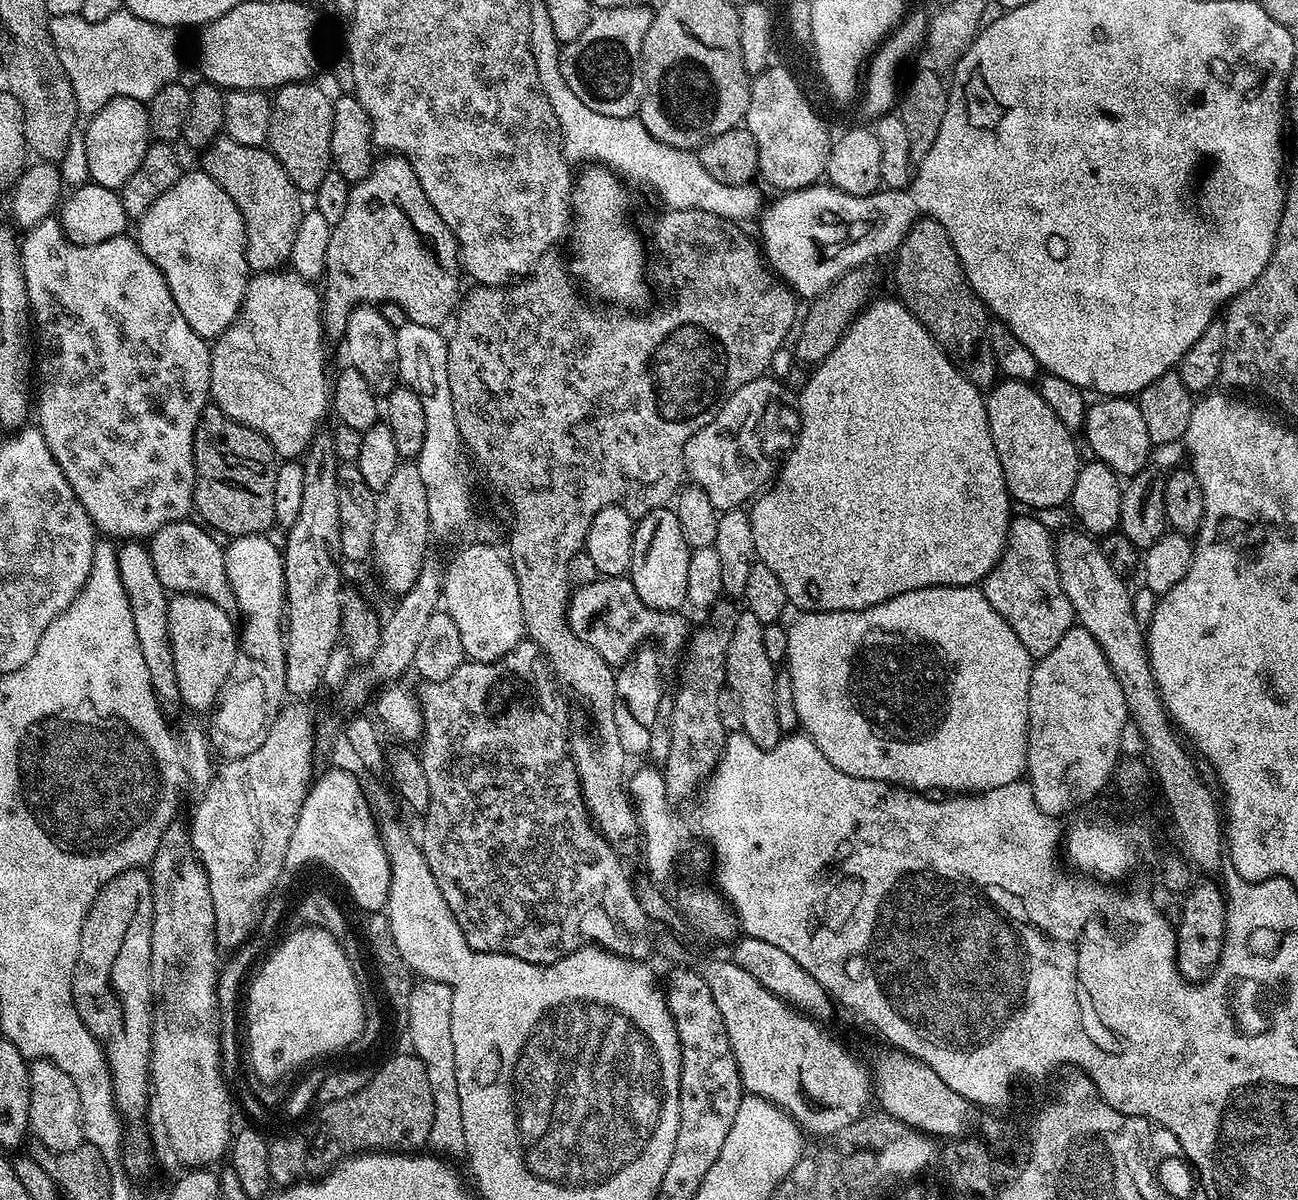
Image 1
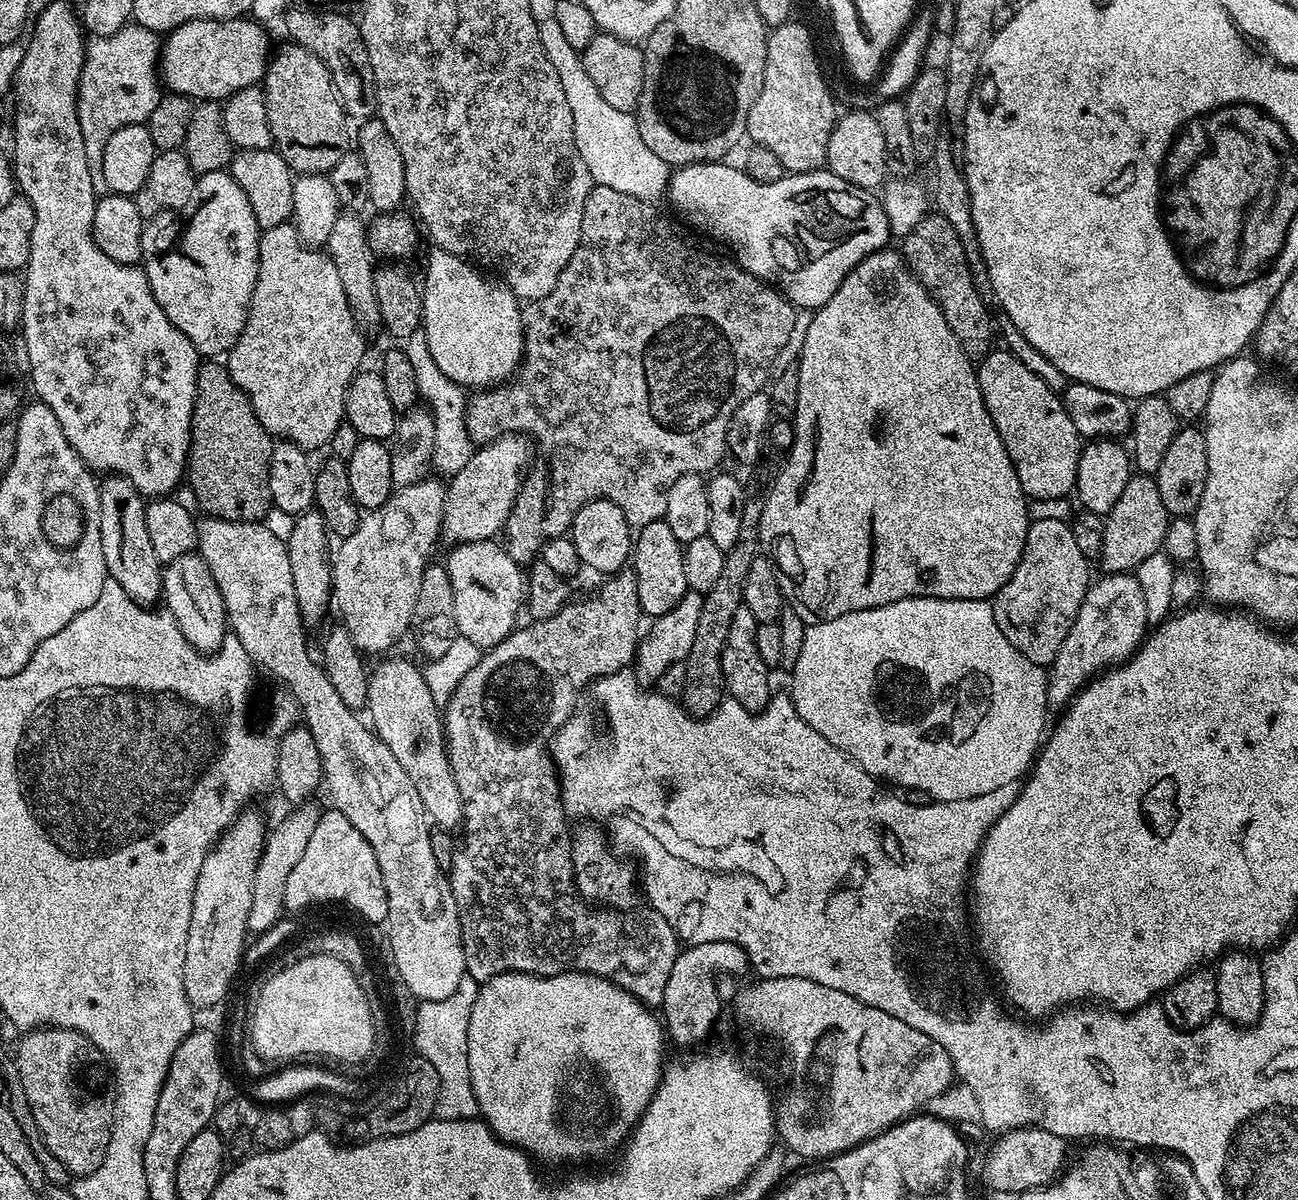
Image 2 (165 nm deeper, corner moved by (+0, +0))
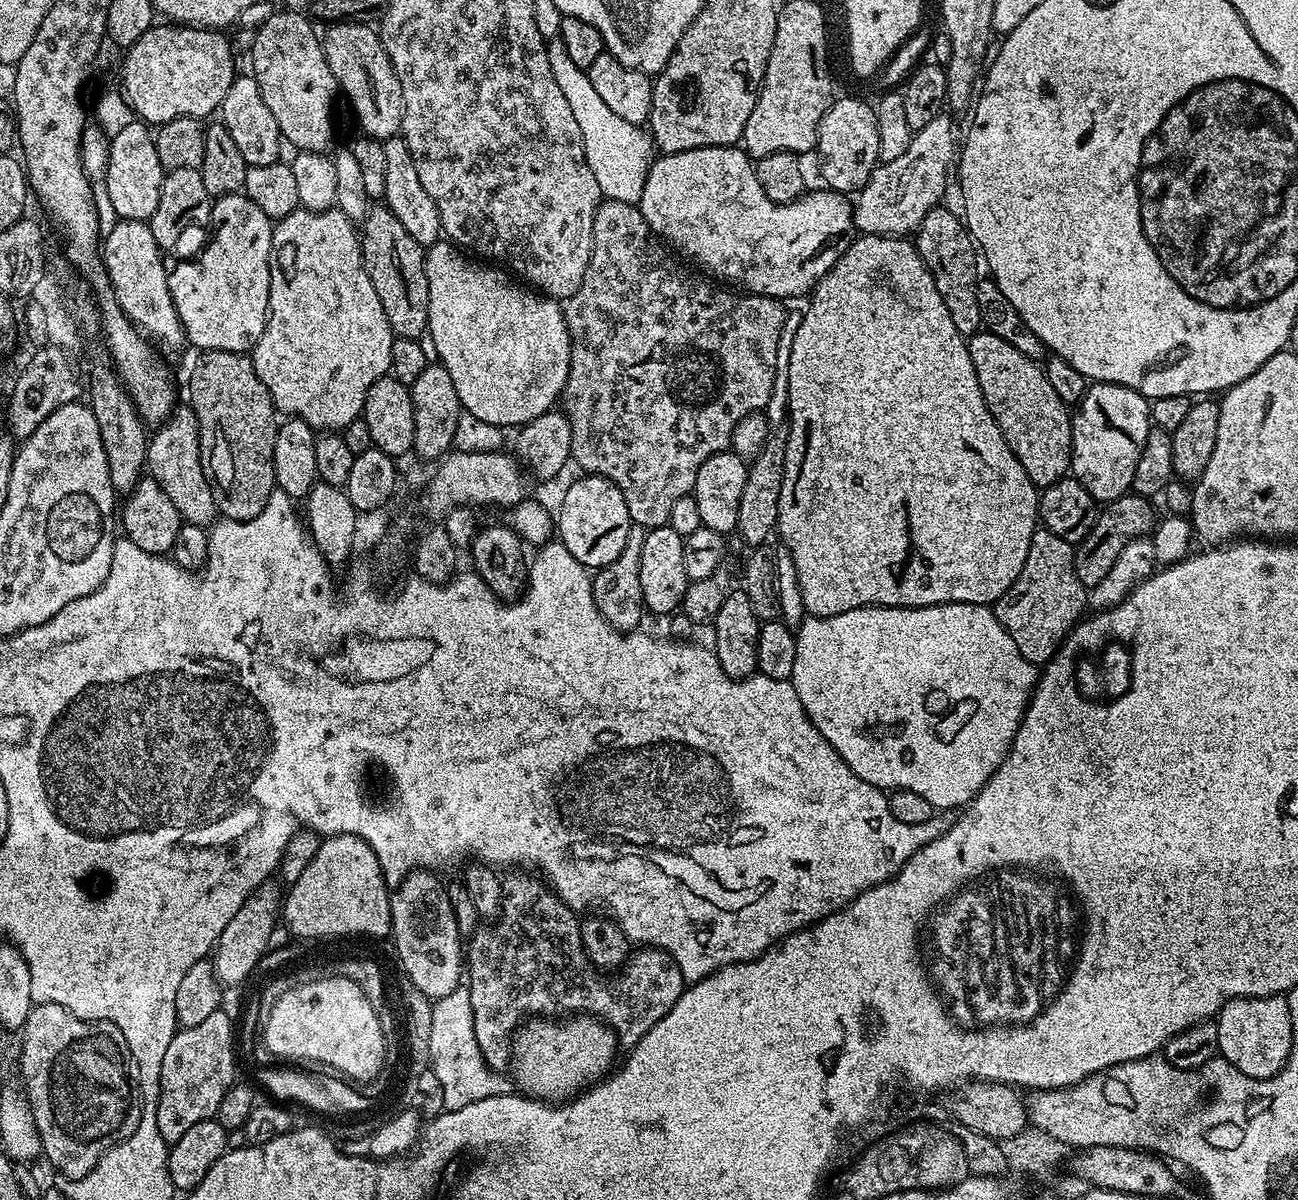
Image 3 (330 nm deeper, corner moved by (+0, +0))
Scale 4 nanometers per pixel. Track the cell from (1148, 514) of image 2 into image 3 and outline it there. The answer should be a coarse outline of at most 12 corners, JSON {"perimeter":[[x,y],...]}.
{"perimeter":[[1119,496],[1099,509],[1072,561],[1085,590],[1157,523],[1147,499]]}

